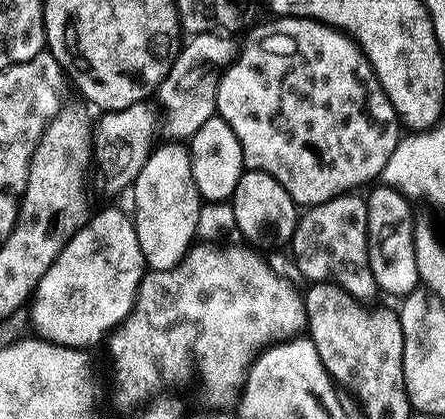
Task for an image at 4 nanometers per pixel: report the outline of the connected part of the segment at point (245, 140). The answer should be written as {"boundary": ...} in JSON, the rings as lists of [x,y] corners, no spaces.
{"boundary":[[[276,16],[271,20],[275,21],[269,22],[268,25],[257,26],[248,35],[247,42],[241,45],[235,60],[222,70],[219,86],[215,92],[218,116],[233,129],[233,134],[240,141],[244,166],[247,169],[256,169],[273,175],[273,179],[277,179],[277,183],[281,183],[281,187],[289,191],[289,195],[299,207],[320,205],[329,199],[341,196],[342,193],[358,190],[360,188],[358,185],[363,185],[366,181],[374,182],[382,174],[385,163],[389,163],[389,155],[393,155],[397,147],[401,136],[401,122],[399,116],[395,114],[393,103],[389,103],[369,59],[364,55],[363,48],[355,42],[354,37],[347,36],[342,29],[335,29],[332,25],[322,25],[320,21],[311,21],[307,17]]]}

